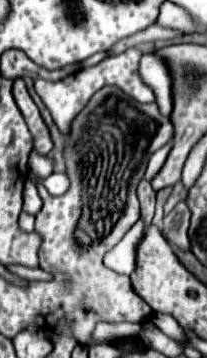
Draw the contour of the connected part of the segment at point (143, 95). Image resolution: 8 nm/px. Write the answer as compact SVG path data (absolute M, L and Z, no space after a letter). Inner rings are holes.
M128 48L126 52L118 54L118 56L108 56L106 60L102 60L100 64L96 66L90 66L90 68L84 68L76 74L70 74L66 76L64 80L58 80L58 82L50 82L50 80L36 80L34 82L34 88L36 88L36 94L42 98L42 102L46 104L46 108L50 110L56 126L60 128L62 134L68 134L70 132L70 126L72 126L72 120L86 108L88 100L94 96L94 92L98 92L102 86L106 84L112 84L112 86L118 86L122 92L126 92L128 96L134 96L136 100L140 102L156 102L156 96L154 92L144 84L144 80L140 78L140 72L138 72L138 64L140 64L140 58L142 58L142 50L138 48Z

